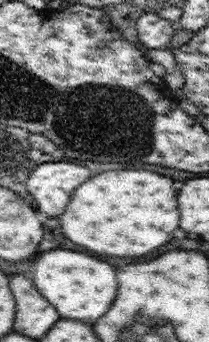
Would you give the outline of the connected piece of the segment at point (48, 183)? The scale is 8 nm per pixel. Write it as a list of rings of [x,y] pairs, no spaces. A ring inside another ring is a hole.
[[[43,163],[31,173],[27,189],[37,207],[49,217],[63,215],[73,191],[89,179],[89,169],[75,163]]]

